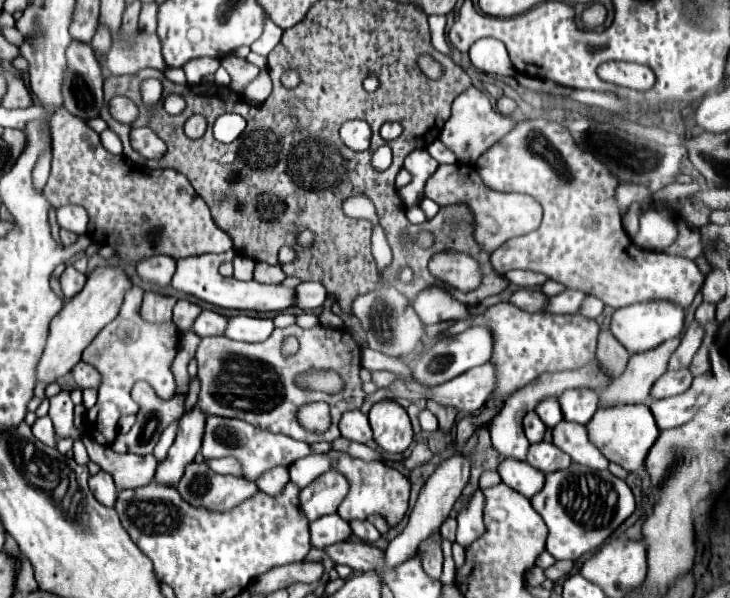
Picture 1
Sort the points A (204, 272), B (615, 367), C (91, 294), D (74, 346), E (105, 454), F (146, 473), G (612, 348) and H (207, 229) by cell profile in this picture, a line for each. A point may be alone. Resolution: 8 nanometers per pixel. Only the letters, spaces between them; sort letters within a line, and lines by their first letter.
A
B G
C D
E F
H

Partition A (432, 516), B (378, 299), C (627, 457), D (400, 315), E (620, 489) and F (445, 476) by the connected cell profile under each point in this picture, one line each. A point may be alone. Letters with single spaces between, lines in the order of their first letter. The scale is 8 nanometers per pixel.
A F
B D
C
E

